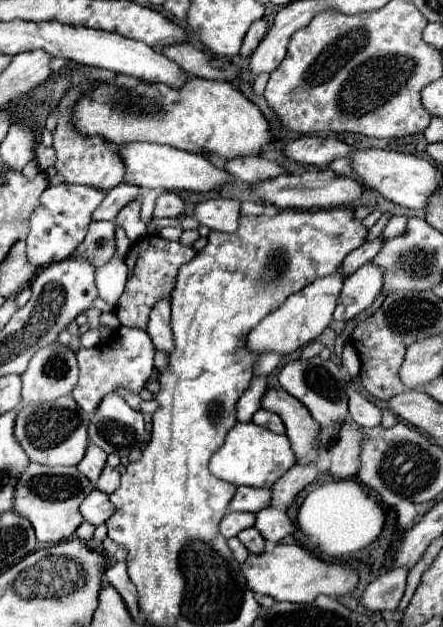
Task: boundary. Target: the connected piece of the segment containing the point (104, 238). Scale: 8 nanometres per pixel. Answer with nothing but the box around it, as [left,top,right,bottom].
[73,221,115,269]

